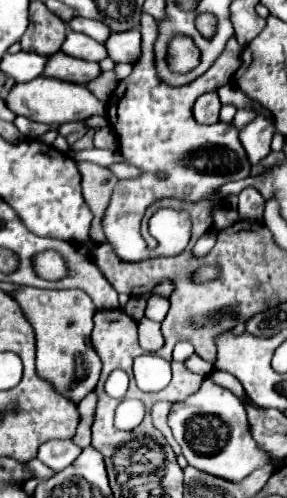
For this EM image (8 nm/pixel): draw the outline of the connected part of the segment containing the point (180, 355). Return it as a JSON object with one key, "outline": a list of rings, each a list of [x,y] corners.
{"outline":[[[181,341],[174,347],[172,358],[173,360],[184,362],[194,353],[194,348],[190,342]]]}

